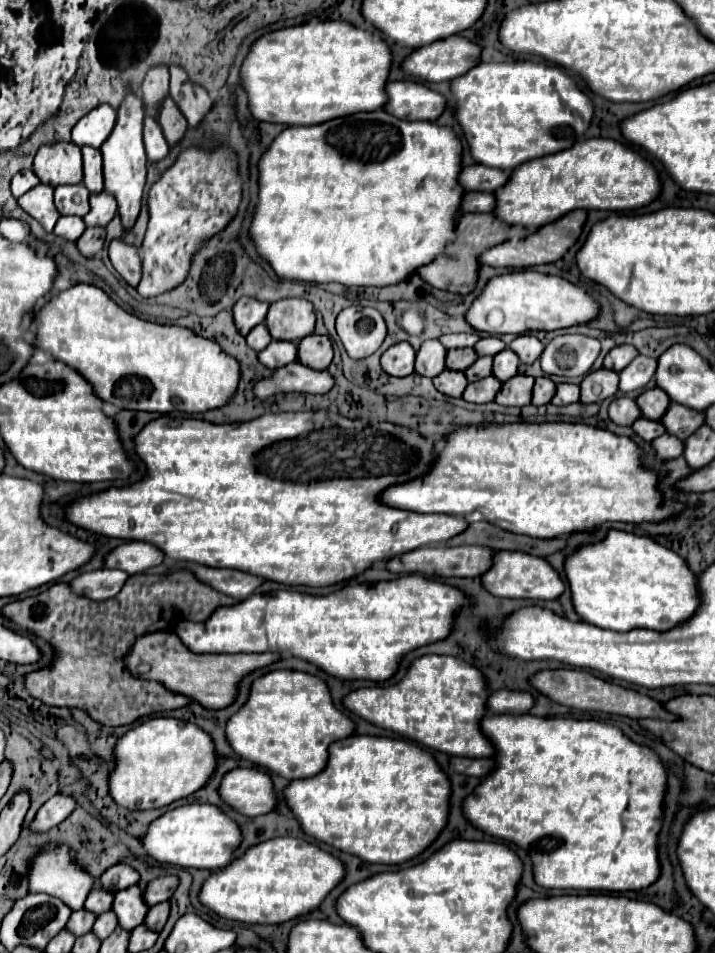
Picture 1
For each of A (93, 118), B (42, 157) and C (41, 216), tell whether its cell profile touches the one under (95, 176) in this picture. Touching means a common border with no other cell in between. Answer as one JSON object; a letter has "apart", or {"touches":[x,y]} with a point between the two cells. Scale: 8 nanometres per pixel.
{"A":{"touches":[90,147]},"B":{"touches":[82,164]},"C":"apart"}

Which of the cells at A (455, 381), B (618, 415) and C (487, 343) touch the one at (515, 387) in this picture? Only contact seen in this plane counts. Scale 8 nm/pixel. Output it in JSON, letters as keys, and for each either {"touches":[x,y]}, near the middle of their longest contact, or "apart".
{"A":"apart","B":"apart","C":"apart"}

